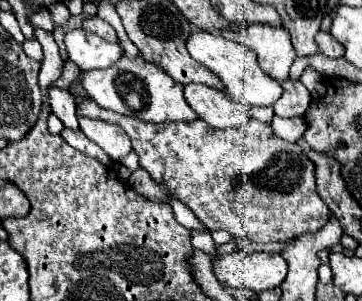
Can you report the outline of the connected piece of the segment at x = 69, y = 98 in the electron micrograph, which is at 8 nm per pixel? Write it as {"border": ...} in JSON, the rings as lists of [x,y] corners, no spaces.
{"border":[[[52,86],[50,88],[50,106],[52,106],[52,112],[62,120],[64,126],[78,128],[76,100],[68,90],[60,90],[60,88]]]}

